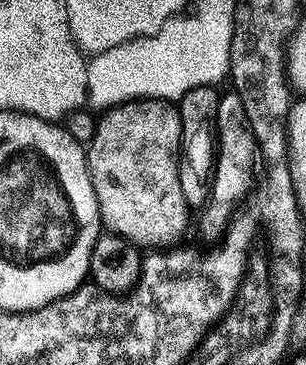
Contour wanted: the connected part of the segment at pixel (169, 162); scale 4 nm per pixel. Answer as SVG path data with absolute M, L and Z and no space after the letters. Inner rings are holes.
M140 98L111 106L97 119L94 138L85 143L86 163L96 192L96 204L103 227L118 234L139 248L166 248L181 236L186 228L186 197L180 188L178 163L182 148L182 125L177 105L160 98Z

